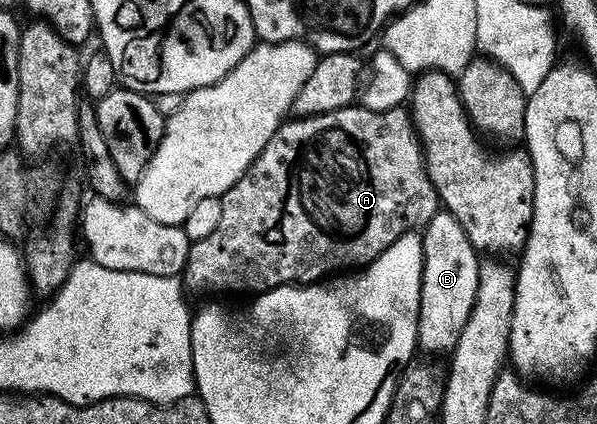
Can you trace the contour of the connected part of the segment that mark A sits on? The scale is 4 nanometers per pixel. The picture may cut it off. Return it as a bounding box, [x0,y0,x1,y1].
[183,105,439,293]

